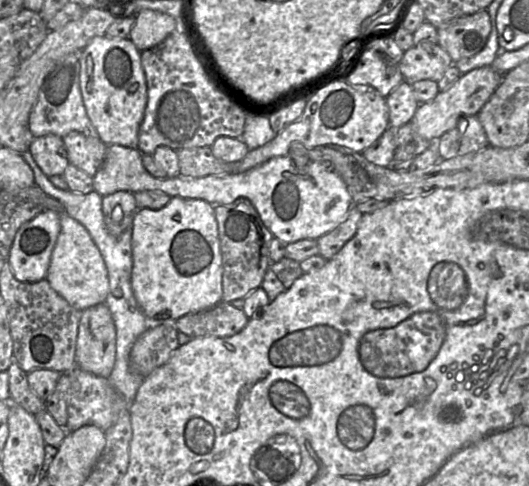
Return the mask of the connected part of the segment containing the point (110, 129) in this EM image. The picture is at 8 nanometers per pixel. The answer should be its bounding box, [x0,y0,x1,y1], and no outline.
[79,36,147,149]

